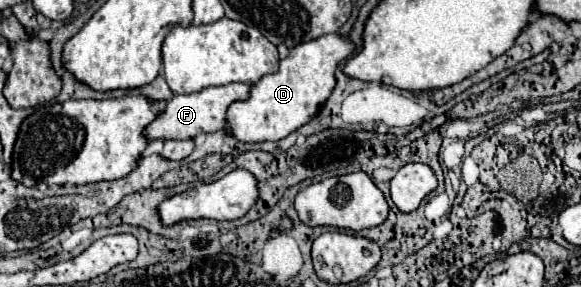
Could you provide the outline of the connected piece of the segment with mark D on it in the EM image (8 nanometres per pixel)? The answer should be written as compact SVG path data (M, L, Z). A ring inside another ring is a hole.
M337 33L295 45L291 53L281 61L277 73L261 77L251 85L247 99L239 99L229 105L225 131L243 143L281 141L319 113L335 87L337 65L347 59L353 49L355 45Z

